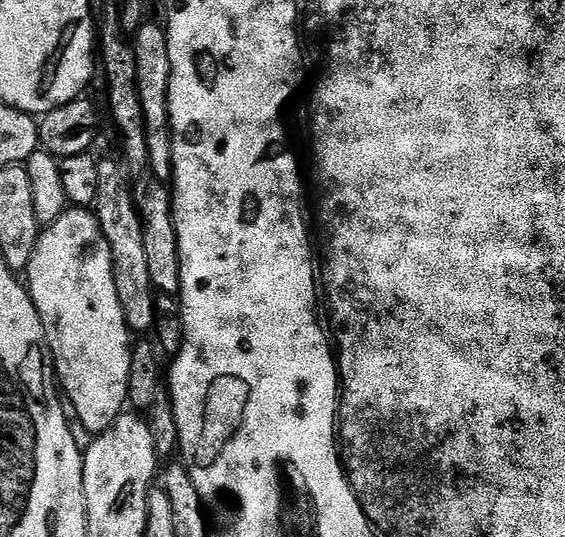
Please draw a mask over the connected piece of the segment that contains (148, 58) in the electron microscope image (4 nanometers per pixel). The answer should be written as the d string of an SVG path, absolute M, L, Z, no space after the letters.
M144 23L133 34L133 48L137 59L137 95L145 119L145 143L149 145L149 173L156 181L172 180L171 120L169 119L169 43L162 24Z

